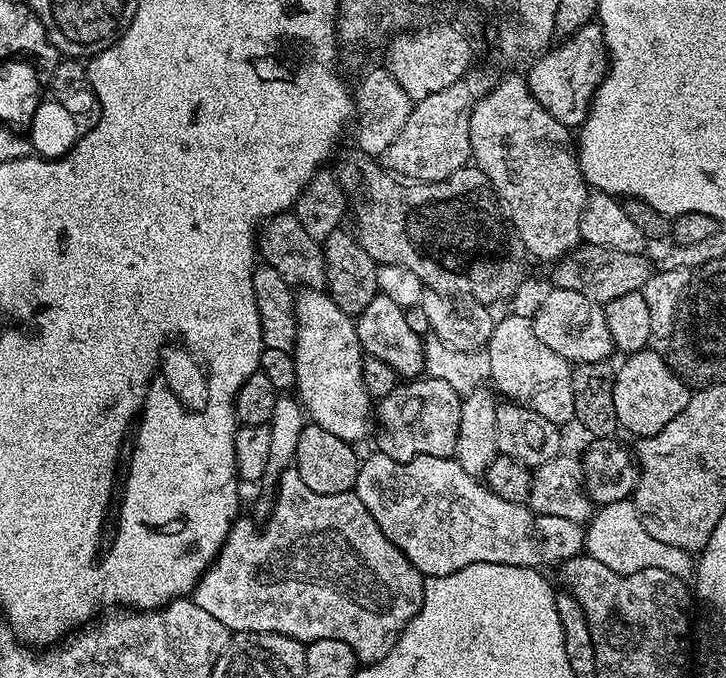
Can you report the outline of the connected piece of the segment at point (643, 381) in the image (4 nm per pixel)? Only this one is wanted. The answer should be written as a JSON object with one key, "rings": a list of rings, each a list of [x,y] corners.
{"rings":[[[653,350],[634,352],[619,361],[614,382],[614,414],[621,429],[633,432],[633,437],[643,438],[658,434],[686,406],[690,388],[668,365],[667,359]]]}

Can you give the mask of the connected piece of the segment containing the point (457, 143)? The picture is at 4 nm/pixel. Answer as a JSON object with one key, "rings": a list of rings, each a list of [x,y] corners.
{"rings":[[[472,66],[454,86],[446,86],[446,90],[438,90],[438,94],[415,101],[406,126],[402,126],[398,138],[390,142],[383,154],[384,167],[412,182],[441,180],[465,167],[472,160],[470,114],[474,114],[474,106],[490,91],[493,83],[493,76]]]}

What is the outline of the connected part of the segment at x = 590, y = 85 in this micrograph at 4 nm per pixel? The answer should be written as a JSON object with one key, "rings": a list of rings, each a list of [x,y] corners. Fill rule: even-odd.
{"rings":[[[591,22],[580,27],[575,33],[565,37],[558,45],[547,49],[540,57],[531,63],[531,70],[526,74],[528,88],[534,94],[536,101],[558,122],[562,122],[570,130],[580,127],[588,116],[591,100],[607,72],[607,48],[604,44],[604,32],[598,22]]]}

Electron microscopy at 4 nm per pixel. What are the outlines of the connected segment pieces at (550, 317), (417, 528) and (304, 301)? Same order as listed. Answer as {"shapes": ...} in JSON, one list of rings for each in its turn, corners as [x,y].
{"shapes":[[[[553,287],[551,291],[541,302],[536,316],[531,317],[534,334],[538,334],[538,338],[542,338],[542,342],[546,342],[546,346],[554,350],[554,354],[569,362],[585,364],[609,359],[614,349],[603,307],[574,290]]],[[[379,450],[373,452],[373,456],[363,457],[358,470],[354,489],[356,497],[366,510],[370,510],[382,534],[386,534],[386,538],[406,554],[408,561],[425,578],[454,574],[454,570],[462,570],[478,562],[540,570],[545,567],[543,564],[559,565],[585,551],[586,532],[579,523],[568,518],[543,516],[532,511],[528,504],[515,504],[506,502],[506,498],[498,498],[498,494],[489,490],[487,483],[466,474],[454,458],[419,456],[410,462],[398,462]]],[[[304,290],[297,295],[296,347],[291,355],[296,367],[294,392],[307,419],[313,424],[322,426],[322,430],[330,430],[330,434],[343,440],[357,442],[356,440],[366,439],[372,424],[374,428],[374,420],[370,415],[374,408],[374,400],[368,394],[368,387],[363,376],[363,362],[366,353],[360,346],[355,319],[347,316],[342,310],[338,310],[338,306],[327,291]]]]}

